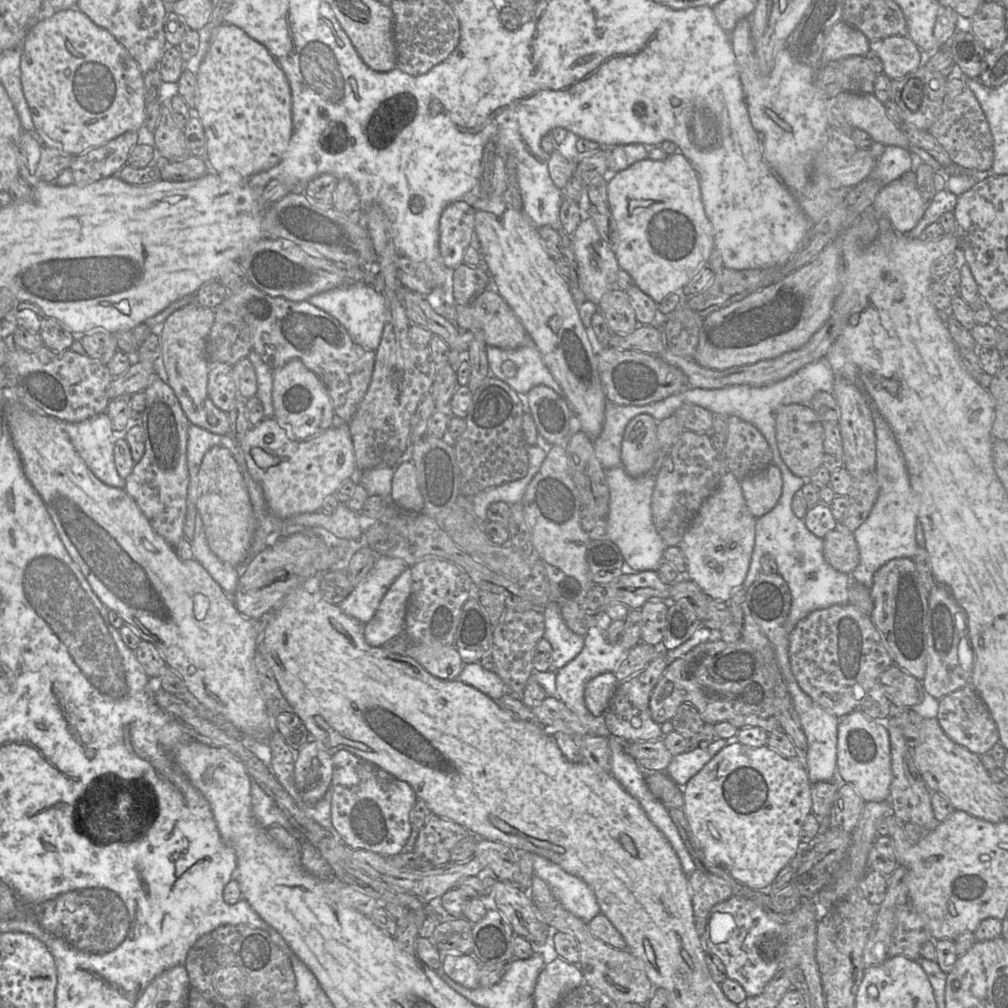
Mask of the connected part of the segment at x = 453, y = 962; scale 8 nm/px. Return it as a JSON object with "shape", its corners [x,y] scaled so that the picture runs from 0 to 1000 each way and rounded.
{"shape":[[[443,945],[438,962],[450,974],[466,981],[475,978],[476,956],[468,946]]]}

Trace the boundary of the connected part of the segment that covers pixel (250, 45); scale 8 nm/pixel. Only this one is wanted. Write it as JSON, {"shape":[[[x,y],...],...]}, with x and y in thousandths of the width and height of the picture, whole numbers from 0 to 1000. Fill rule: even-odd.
{"shape":[[[221,23],[215,27],[208,39],[207,49],[199,63],[194,74],[195,79],[195,100],[192,107],[192,113],[198,118],[203,135],[204,135],[204,159],[208,169],[219,172],[223,168],[230,168],[236,171],[240,176],[246,177],[251,173],[260,171],[272,166],[276,163],[286,148],[288,137],[290,134],[290,93],[286,78],[278,65],[274,63],[271,56],[265,48],[246,36],[240,29],[235,26]]]}

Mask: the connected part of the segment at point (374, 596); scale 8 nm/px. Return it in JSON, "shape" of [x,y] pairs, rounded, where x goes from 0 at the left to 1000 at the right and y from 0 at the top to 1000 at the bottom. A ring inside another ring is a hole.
{"shape":[[[376,552],[364,571],[335,599],[337,605],[357,618],[364,619],[388,580],[405,563],[398,554]]]}

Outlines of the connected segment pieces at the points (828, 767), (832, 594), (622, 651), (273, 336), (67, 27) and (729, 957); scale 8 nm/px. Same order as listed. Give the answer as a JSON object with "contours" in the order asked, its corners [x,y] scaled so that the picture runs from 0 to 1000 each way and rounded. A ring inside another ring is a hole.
{"contours":[[[[789,681],[791,695],[787,695],[792,707],[797,725],[801,732],[802,742],[796,753],[805,778],[825,776],[829,771],[830,740],[832,712],[823,708],[809,697],[794,682]]],[[[773,445],[772,449],[776,459],[771,461],[777,475],[776,490],[765,507],[750,515],[749,541],[736,581],[740,585],[744,582],[753,567],[756,566],[756,552],[764,550],[771,560],[772,568],[784,583],[786,598],[780,618],[780,625],[784,629],[789,620],[806,606],[825,600],[841,599],[844,570],[832,567],[820,559],[816,551],[816,535],[804,528],[798,516],[788,510],[786,494],[792,486],[795,486],[801,475],[787,470],[776,456]]],[[[593,620],[585,623],[580,631],[579,642],[575,649],[561,662],[553,666],[553,691],[574,712],[582,711],[586,708],[580,698],[580,683],[582,678],[597,668],[610,668],[623,649],[624,645],[620,644],[615,638],[605,639],[601,635],[601,627],[595,624]]],[[[249,281],[228,290],[219,305],[234,310],[245,320],[250,346],[270,366],[297,356],[322,382],[332,412],[346,419],[365,388],[372,360],[372,349],[350,339],[344,327],[330,313],[310,303],[306,298],[292,300],[270,295]]],[[[77,8],[39,20],[21,46],[21,83],[35,127],[63,152],[77,155],[127,130],[143,129],[143,73],[126,49]]],[[[726,888],[720,894],[709,898],[705,907],[710,905],[724,907],[728,912],[729,921],[719,935],[710,937],[705,934],[702,919],[699,920],[697,929],[702,941],[715,952],[721,970],[732,974],[741,989],[753,987],[772,963],[779,946],[777,916],[766,911],[750,895],[731,888]]]]}

